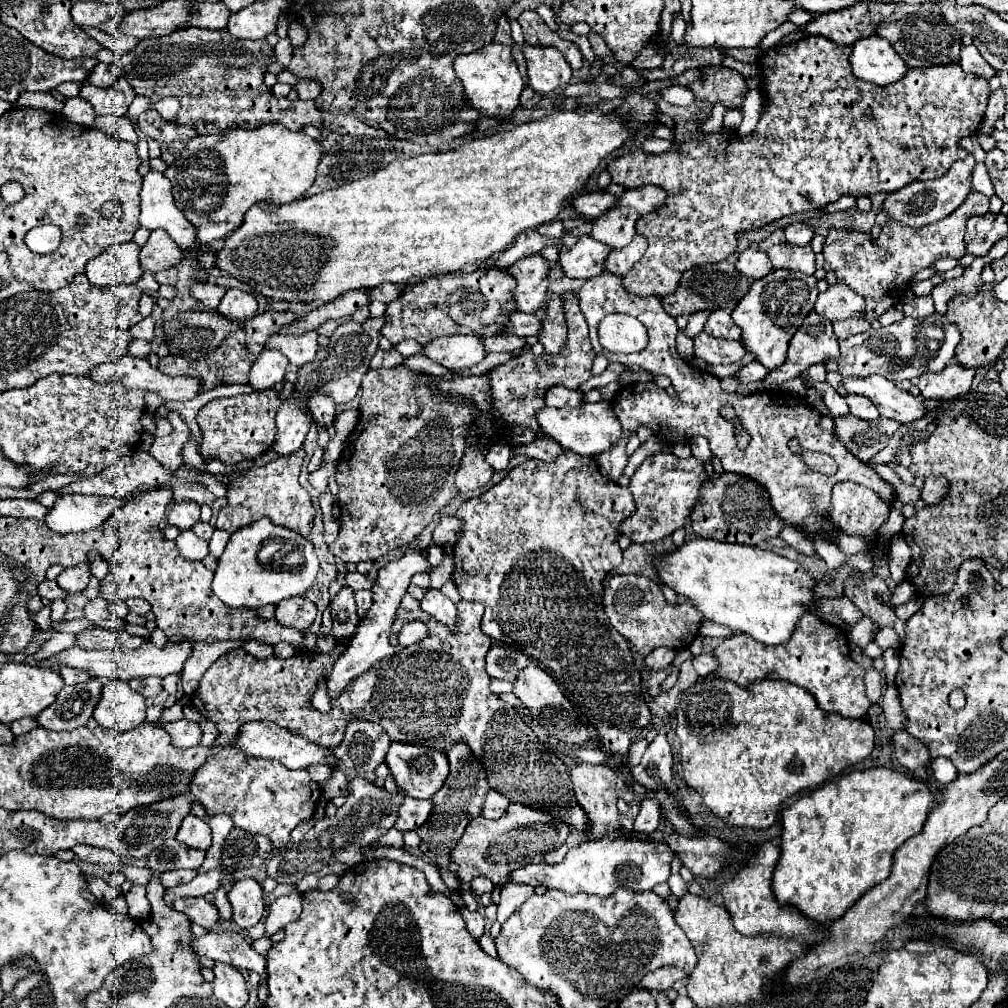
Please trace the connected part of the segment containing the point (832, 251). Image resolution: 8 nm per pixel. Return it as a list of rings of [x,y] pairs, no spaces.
[[[971,189],[965,203],[961,203],[961,207],[953,211],[953,215],[945,217],[941,223],[935,223],[935,225],[911,229],[899,223],[885,223],[877,239],[859,231],[853,233],[853,231],[831,229],[823,245],[825,271],[833,271],[837,275],[837,281],[849,285],[857,295],[865,299],[865,305],[867,305],[863,319],[853,317],[853,319],[833,323],[835,337],[849,339],[851,335],[869,331],[871,321],[879,319],[879,315],[885,313],[893,303],[901,301],[901,289],[909,283],[909,279],[919,269],[929,267],[933,261],[943,257],[953,257],[953,259],[963,257],[965,255],[965,245],[963,245],[965,223],[971,215],[983,215],[987,213],[987,209],[989,209],[989,197]]]

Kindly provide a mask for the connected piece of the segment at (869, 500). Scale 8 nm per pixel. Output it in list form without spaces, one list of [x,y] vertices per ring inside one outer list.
[[[841,481],[833,487],[833,497],[831,497],[831,509],[829,509],[829,521],[841,529],[845,535],[855,535],[863,537],[867,543],[877,541],[879,543],[879,529],[881,523],[887,519],[891,511],[889,499],[883,499],[869,487],[861,487],[853,481]]]

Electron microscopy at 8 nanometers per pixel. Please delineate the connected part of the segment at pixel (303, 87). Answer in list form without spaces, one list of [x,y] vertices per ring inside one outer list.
[[[297,79],[293,89],[297,91],[299,99],[315,99],[321,93],[321,83],[315,79]]]

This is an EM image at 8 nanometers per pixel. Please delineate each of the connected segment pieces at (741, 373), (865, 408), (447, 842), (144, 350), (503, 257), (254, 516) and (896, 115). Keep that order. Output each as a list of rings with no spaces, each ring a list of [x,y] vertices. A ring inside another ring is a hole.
[[[751,361],[747,365],[741,365],[735,373],[733,373],[733,379],[737,379],[741,385],[747,385],[747,383],[755,383],[755,381],[763,381],[767,375],[765,367],[761,367],[759,363]]]
[[[847,395],[845,397],[847,405],[849,405],[849,413],[859,417],[859,419],[877,419],[879,417],[879,411],[877,407],[863,395]]]
[[[465,743],[453,745],[447,753],[447,759],[451,765],[451,773],[449,773],[445,785],[441,787],[441,791],[437,791],[437,795],[431,797],[433,811],[429,813],[429,819],[419,829],[415,829],[421,837],[419,851],[421,851],[423,859],[429,861],[431,865],[435,865],[437,869],[449,867],[451,851],[455,849],[457,841],[465,833],[465,827],[469,825],[469,821],[481,813],[485,793],[491,789],[485,779],[485,769],[481,767],[481,763],[477,763],[477,759],[473,759],[473,753],[469,751],[469,747],[465,747]]]
[[[133,340],[127,348],[128,354],[138,354],[142,358],[147,358],[151,353],[150,343],[146,340]]]
[[[525,231],[525,233],[521,233],[521,235],[515,239],[515,243],[513,243],[505,253],[501,253],[501,255],[497,257],[495,267],[511,267],[515,261],[519,261],[519,259],[523,259],[523,257],[537,255],[541,249],[545,249],[545,247],[549,247],[549,245],[553,245],[553,247],[559,249],[563,243],[561,243],[559,237],[553,239],[553,237],[539,235],[537,231]]]
[[[299,449],[289,457],[275,459],[267,463],[265,467],[251,467],[245,471],[235,471],[226,474],[229,479],[227,487],[227,501],[233,507],[233,513],[219,513],[219,529],[225,529],[229,533],[235,533],[237,529],[261,519],[269,517],[273,523],[279,523],[283,527],[289,527],[303,537],[307,537],[311,525],[313,525],[313,505],[309,493],[299,485],[299,471],[305,459],[305,451]],[[241,509],[241,517],[239,517]]]
[[[805,37],[801,41],[795,43],[777,43],[775,47],[769,47],[767,51],[761,53],[757,65],[763,73],[763,89],[767,93],[767,103],[763,107],[759,125],[755,129],[755,133],[751,137],[735,137],[735,133],[701,133],[701,131],[693,131],[689,135],[689,139],[679,147],[673,145],[673,149],[669,153],[661,153],[661,155],[651,155],[645,151],[635,151],[629,155],[623,155],[619,159],[615,159],[607,171],[611,173],[613,183],[625,185],[627,189],[633,187],[641,187],[641,185],[659,185],[667,191],[667,203],[649,213],[643,215],[637,221],[637,233],[645,235],[649,241],[649,247],[645,251],[645,257],[631,267],[631,271],[625,275],[625,287],[633,289],[633,293],[639,295],[657,295],[657,297],[665,297],[669,293],[673,293],[679,285],[679,277],[685,269],[695,267],[695,265],[705,265],[705,263],[719,263],[723,261],[731,251],[735,251],[735,241],[737,241],[737,231],[747,231],[747,229],[757,229],[763,227],[779,217],[791,215],[791,213],[801,213],[801,211],[809,211],[809,209],[821,209],[827,203],[837,201],[843,195],[873,195],[873,193],[891,193],[897,191],[913,181],[927,181],[927,179],[939,179],[945,175],[945,171],[953,165],[953,161],[967,157],[967,151],[959,147],[959,139],[967,137],[967,135],[975,135],[977,127],[983,119],[985,107],[987,107],[987,99],[989,99],[989,79],[979,77],[975,73],[965,73],[961,69],[959,63],[949,63],[949,65],[931,65],[931,67],[921,67],[921,69],[909,69],[905,77],[901,77],[897,83],[891,83],[887,87],[879,87],[879,85],[871,85],[859,79],[853,79],[851,75],[851,66],[849,61],[849,47],[839,47],[837,43],[825,39],[825,37]]]

